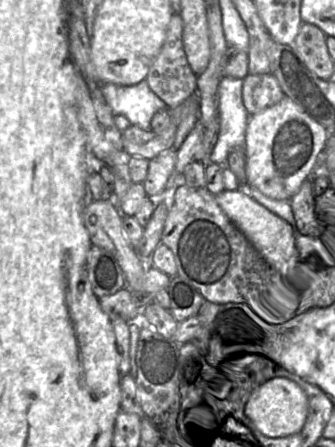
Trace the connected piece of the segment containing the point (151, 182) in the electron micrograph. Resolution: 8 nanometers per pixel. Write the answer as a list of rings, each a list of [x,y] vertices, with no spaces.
[[[174,150],[160,154],[149,161],[148,174],[142,183],[149,198],[162,198],[173,182],[176,165]]]

